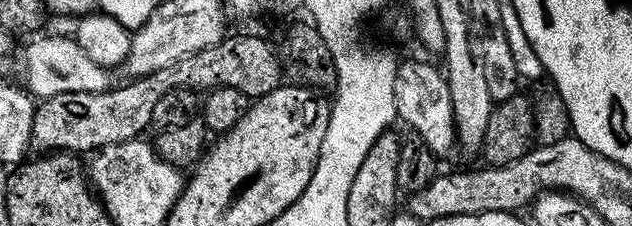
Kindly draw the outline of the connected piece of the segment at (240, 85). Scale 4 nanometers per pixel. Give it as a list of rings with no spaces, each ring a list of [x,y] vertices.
[[[232,35],[172,65],[164,65],[164,69],[156,69],[156,73],[135,78],[127,87],[115,86],[96,93],[56,93],[41,100],[32,117],[30,151],[93,153],[101,147],[139,138],[142,130],[151,126],[150,114],[156,109],[156,101],[160,101],[164,93],[172,93],[172,89],[183,87],[209,93],[216,87],[227,87],[240,89],[240,93],[250,96],[251,100],[275,91],[283,82],[279,52],[275,48],[274,52],[258,35]]]

